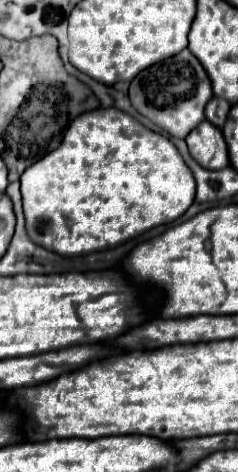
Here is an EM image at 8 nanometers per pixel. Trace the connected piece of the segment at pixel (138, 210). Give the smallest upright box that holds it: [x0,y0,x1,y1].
[20,107,196,257]

